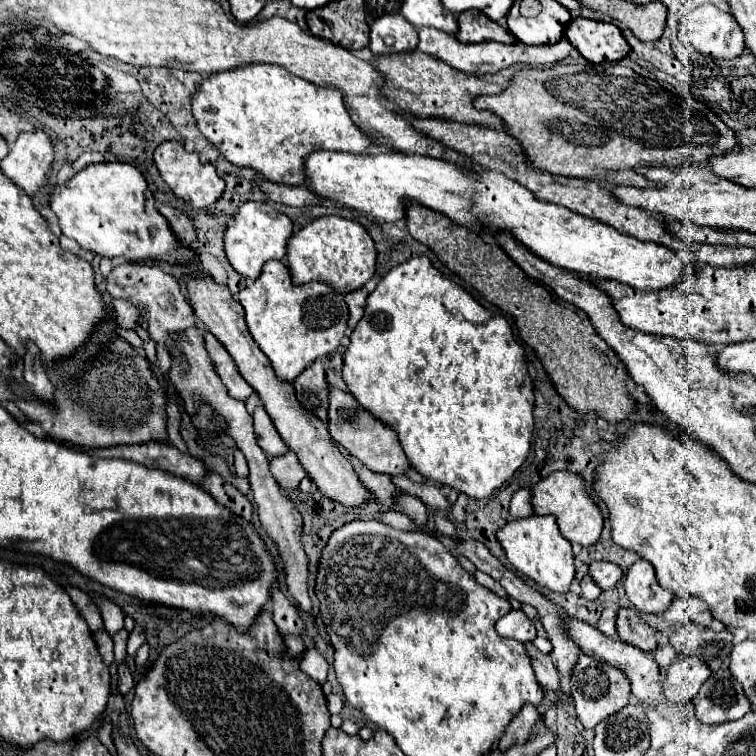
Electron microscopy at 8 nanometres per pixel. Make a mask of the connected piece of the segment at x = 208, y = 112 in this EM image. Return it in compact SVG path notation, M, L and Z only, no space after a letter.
M243 66L241 70L229 70L205 78L199 92L193 94L193 116L199 130L217 146L217 150L229 162L253 168L265 180L285 186L301 186L307 182L305 158L315 150L365 154L375 146L369 134L361 132L353 124L347 108L343 106L343 98L335 88L319 88L303 78L289 74L285 68L279 66Z

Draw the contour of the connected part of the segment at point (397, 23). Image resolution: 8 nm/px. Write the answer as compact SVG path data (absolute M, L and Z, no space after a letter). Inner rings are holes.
M385 14L371 24L371 52L411 52L417 46L417 30L401 14Z

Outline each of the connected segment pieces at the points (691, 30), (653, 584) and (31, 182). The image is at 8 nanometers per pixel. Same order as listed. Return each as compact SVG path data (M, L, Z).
M703 4L695 8L691 14L685 14L679 20L679 40L683 44L693 44L699 52L713 58L737 58L745 50L741 26L737 24L731 12L719 10L715 4Z
M637 560L627 570L625 590L633 606L641 612L663 614L673 600L673 594L661 588L661 584L657 582L655 570L647 560Z
M35 128L33 132L21 132L5 160L1 162L3 174L23 188L29 196L35 196L47 182L47 170L53 162L53 148L49 136Z

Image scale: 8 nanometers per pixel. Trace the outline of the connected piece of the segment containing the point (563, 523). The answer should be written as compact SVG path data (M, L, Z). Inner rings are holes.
M557 472L557 474L549 474L547 478L539 480L533 490L531 490L531 506L533 506L533 514L537 516L555 516L561 534L569 540L569 542L577 542L583 548L593 546L599 540L601 528L603 528L603 518L599 508L593 504L593 500L585 494L585 484L581 482L581 478L577 478L577 474L565 474L565 472Z

